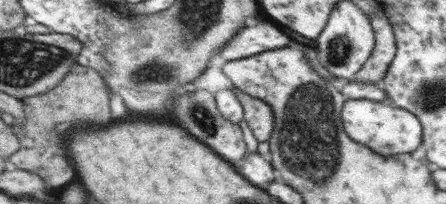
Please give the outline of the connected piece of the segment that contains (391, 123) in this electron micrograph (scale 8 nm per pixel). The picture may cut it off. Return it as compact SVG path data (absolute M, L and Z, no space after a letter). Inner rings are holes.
M367 98L344 100L344 127L348 129L348 137L372 149L380 157L398 156L400 153L410 153L420 145L420 121L408 110L390 106L383 101L370 101Z

